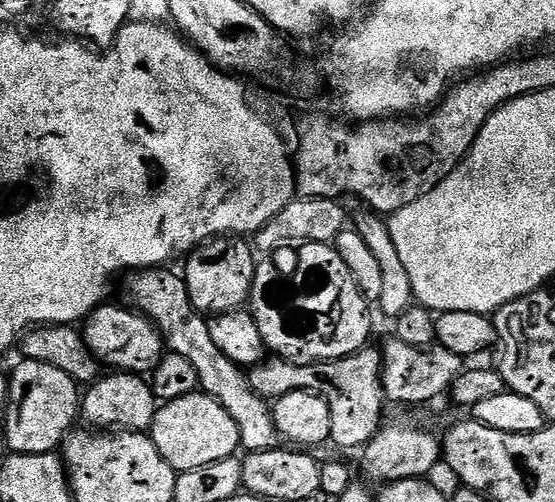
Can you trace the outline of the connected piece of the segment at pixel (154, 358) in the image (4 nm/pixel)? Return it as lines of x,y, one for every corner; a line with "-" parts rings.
112,302
102,304
84,321
83,337
98,364
119,372
152,373
154,366
167,351
161,331
153,325
149,317
141,315
132,307
120,308

